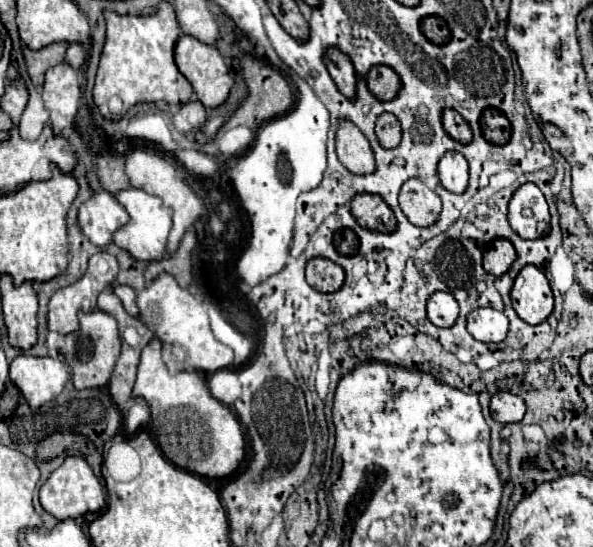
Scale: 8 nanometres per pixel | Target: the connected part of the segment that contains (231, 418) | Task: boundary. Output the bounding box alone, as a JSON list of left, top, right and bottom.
[133,339,245,477]

